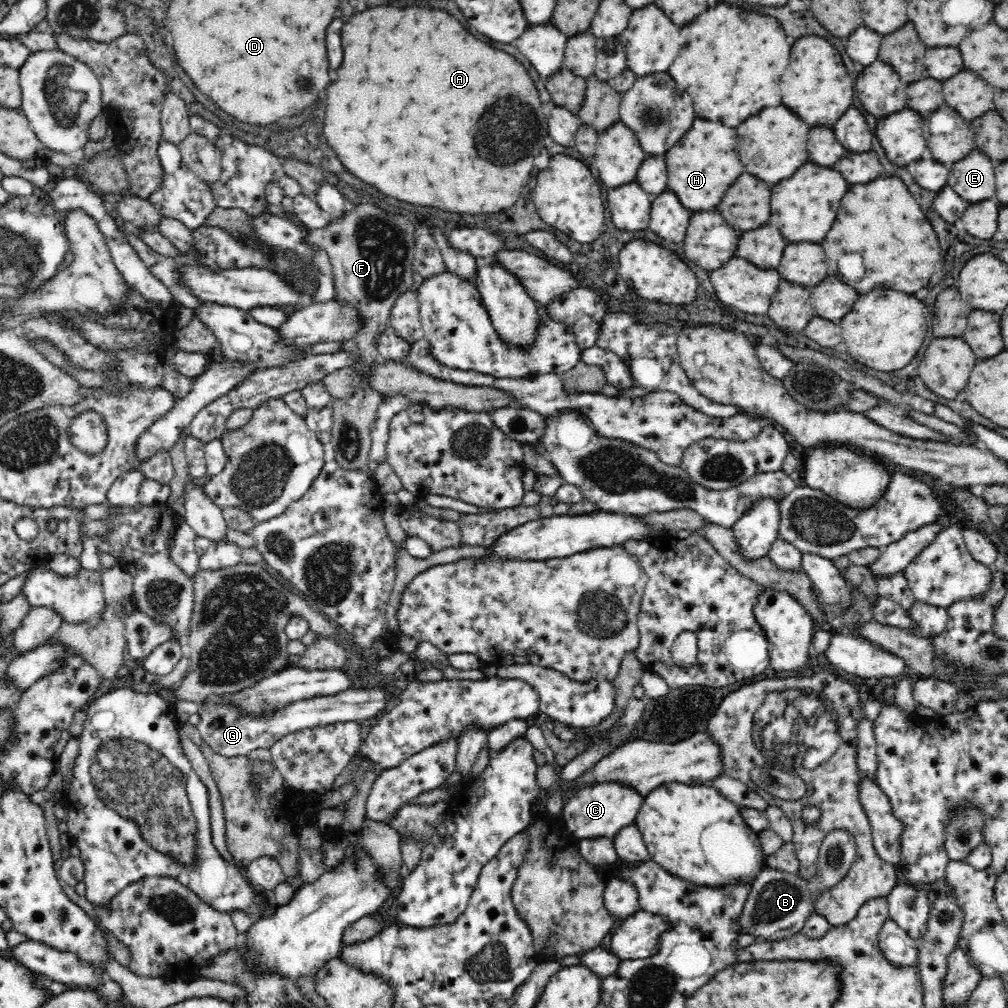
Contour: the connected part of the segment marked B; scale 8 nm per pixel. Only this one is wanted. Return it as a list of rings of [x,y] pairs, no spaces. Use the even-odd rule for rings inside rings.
[[[831,830],[819,847],[814,874],[800,876],[799,873],[782,872],[766,866],[751,884],[742,912],[736,918],[740,934],[756,935],[757,941],[779,941],[801,932],[807,920],[816,913],[815,900],[846,876],[856,853],[857,846],[850,832]]]

